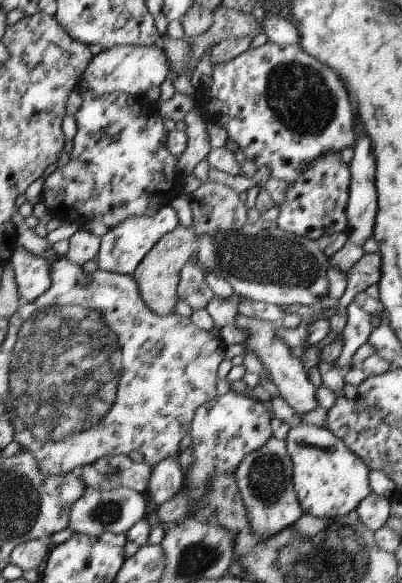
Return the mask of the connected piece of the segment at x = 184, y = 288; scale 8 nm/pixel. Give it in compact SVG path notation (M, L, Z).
M186 261L179 271L176 295L185 311L205 308L214 297L205 282L205 270L194 261Z

